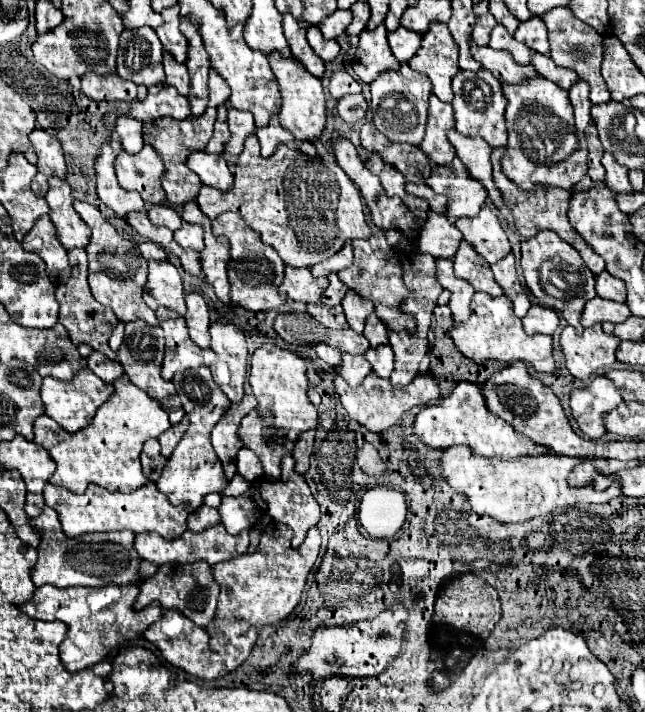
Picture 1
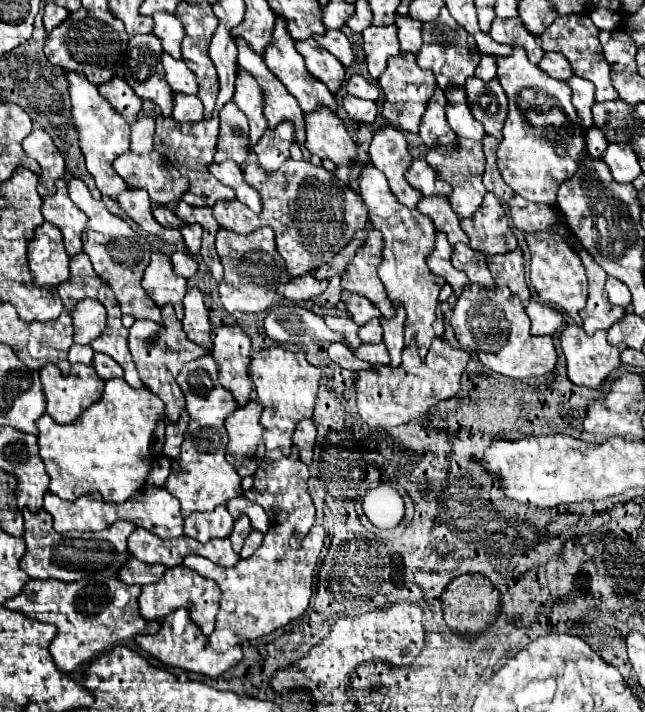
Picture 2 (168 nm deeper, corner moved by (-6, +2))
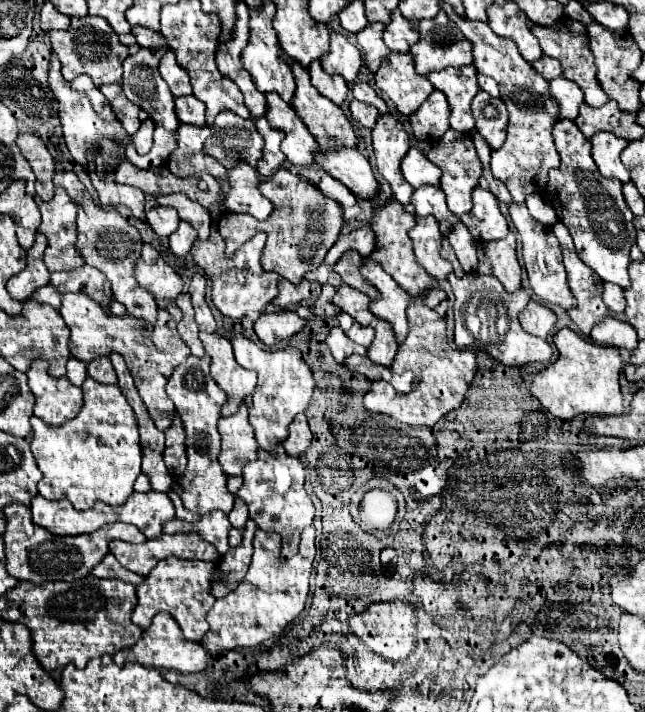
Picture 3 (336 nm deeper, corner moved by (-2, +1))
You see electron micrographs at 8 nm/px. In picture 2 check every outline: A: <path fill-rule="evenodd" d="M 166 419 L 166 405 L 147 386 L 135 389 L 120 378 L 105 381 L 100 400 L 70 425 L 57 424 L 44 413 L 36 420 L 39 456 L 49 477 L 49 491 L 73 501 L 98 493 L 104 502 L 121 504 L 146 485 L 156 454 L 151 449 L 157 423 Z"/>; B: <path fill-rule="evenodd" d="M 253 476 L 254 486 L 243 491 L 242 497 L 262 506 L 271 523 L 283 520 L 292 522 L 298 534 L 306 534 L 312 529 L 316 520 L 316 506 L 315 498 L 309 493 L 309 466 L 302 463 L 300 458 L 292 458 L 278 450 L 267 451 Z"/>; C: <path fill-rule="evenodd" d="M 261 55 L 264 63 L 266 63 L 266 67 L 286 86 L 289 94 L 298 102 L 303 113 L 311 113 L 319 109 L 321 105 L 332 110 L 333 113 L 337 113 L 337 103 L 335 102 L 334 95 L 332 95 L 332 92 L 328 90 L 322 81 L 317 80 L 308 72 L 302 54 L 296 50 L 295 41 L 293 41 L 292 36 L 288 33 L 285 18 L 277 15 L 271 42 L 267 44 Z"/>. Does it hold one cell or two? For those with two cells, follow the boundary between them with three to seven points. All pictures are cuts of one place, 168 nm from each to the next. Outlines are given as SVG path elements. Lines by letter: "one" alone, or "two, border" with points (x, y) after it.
A: one
B: one
C: one

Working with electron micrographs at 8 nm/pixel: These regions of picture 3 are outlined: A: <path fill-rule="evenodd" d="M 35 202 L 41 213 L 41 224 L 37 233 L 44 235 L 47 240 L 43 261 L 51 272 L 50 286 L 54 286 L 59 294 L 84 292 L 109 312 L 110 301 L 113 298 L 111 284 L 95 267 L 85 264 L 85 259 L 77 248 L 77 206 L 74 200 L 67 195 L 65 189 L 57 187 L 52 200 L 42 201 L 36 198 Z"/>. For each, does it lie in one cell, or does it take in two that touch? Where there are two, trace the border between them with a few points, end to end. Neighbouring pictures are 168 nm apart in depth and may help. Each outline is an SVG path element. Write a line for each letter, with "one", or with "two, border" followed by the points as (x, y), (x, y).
A: two, border (85, 264), (71, 269), (51, 272)

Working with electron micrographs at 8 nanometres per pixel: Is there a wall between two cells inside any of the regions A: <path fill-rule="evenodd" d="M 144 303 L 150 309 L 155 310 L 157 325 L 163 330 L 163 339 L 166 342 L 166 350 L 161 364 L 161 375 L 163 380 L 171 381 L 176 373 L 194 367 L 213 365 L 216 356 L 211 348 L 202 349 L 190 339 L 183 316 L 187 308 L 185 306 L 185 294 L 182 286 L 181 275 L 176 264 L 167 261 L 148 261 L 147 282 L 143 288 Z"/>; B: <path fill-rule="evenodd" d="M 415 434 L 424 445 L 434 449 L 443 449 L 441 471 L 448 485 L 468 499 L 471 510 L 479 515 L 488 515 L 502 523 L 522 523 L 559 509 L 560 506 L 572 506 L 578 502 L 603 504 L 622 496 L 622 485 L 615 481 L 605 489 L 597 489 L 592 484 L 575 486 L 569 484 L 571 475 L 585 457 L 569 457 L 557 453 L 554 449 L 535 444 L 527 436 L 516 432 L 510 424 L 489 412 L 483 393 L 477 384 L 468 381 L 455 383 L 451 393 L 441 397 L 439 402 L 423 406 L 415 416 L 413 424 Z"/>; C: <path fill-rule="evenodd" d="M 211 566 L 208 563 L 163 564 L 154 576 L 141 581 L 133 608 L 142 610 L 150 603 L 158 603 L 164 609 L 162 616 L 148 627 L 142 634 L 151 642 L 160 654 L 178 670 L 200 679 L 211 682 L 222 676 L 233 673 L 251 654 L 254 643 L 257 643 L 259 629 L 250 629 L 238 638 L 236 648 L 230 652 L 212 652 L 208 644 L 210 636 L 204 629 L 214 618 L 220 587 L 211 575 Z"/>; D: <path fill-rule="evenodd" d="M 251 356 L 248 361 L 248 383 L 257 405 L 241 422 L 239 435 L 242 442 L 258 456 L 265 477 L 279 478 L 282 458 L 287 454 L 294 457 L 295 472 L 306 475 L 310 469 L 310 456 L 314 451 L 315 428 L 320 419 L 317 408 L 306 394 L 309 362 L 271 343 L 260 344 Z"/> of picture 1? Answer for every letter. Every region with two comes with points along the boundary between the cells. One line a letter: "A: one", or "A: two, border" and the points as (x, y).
A: two, border (155, 310), (159, 306), (167, 307), (170, 310), (176, 311), (182, 317)
B: two, border (545, 448), (542, 452), (528, 453), (516, 458), (475, 455), (462, 444), (443, 449)
C: two, border (164, 610), (166, 608), (176, 608), (192, 622), (203, 628)
D: two, border (314, 429), (301, 431), (297, 435), (292, 448), (292, 454)

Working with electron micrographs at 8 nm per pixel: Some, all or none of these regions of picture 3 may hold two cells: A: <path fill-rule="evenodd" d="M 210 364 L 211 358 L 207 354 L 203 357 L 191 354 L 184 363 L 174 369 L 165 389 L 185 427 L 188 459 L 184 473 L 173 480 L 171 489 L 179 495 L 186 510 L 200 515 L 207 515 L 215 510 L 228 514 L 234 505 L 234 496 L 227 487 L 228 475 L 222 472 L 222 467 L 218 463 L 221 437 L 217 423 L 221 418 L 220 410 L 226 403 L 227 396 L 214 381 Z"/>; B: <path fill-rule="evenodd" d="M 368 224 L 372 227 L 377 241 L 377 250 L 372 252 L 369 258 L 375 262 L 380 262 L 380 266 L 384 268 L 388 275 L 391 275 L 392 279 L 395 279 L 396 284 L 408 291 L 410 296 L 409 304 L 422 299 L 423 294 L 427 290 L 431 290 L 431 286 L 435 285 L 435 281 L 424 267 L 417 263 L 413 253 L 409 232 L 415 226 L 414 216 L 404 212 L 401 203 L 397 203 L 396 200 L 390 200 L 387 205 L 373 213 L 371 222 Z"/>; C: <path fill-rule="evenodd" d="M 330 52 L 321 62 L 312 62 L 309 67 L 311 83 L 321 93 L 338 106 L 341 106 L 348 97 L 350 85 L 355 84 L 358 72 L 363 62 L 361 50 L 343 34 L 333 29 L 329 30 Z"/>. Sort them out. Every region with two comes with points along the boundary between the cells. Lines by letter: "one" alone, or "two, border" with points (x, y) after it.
A: one
B: one
C: two, border (321, 62), (320, 66), (325, 72), (339, 74), (350, 84)

